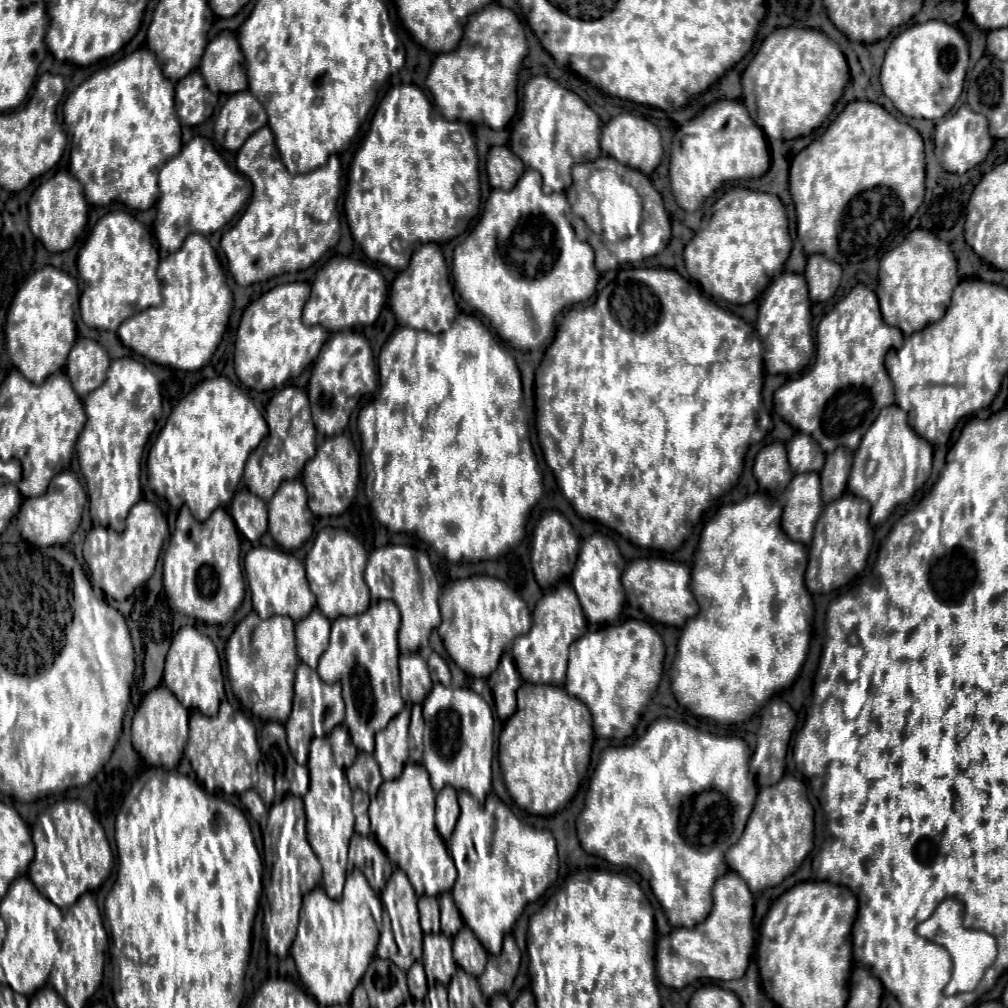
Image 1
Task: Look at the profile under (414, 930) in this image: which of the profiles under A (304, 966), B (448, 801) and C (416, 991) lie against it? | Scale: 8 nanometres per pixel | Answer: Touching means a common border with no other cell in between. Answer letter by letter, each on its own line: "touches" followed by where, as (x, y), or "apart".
A: touches (378, 941)
B: apart
C: touches (413, 964)

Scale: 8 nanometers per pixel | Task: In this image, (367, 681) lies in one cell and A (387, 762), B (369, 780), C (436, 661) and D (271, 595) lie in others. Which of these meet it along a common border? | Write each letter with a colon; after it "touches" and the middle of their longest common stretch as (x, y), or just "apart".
A: touches (384, 728)
B: touches (365, 752)
C: apart
D: apart

